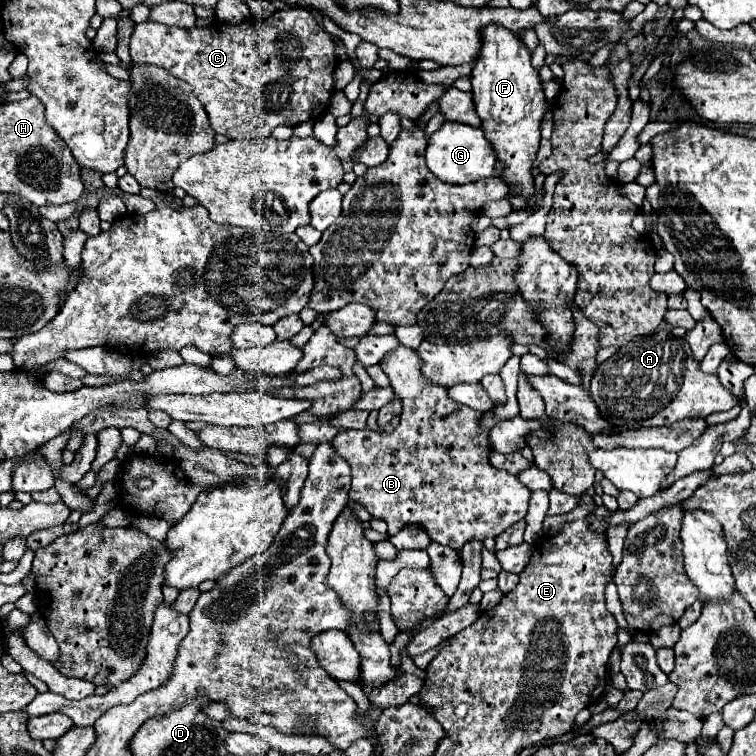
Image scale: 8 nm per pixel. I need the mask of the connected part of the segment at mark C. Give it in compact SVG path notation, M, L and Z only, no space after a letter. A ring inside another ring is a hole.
M291 8L285 14L275 12L271 18L259 18L259 22L249 18L243 24L235 26L215 24L207 28L167 28L165 24L143 22L137 24L131 34L131 58L137 64L163 66L173 76L189 82L209 114L211 128L217 134L223 134L233 140L263 138L269 136L277 126L295 126L307 120L315 122L327 112L329 98L333 94L333 70L337 66L331 36L323 30L315 16L307 12L307 8ZM257 96L263 96L265 102L259 110L249 106L249 102L257 102Z

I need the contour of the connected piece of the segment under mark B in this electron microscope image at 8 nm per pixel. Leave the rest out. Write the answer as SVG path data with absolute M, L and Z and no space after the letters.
M399 346L391 350L381 360L381 368L389 376L395 394L401 396L401 402L403 402L401 424L391 434L371 432L369 428L345 430L331 440L337 454L345 458L351 466L353 484L349 490L349 498L363 504L371 516L381 520L385 516L389 522L393 522L393 524L387 524L389 536L397 534L407 524L417 524L431 538L445 538L435 542L451 546L455 550L459 550L469 540L495 538L501 532L505 532L509 526L513 526L515 522L523 520L523 516L527 514L527 502L529 502L531 490L523 486L515 476L503 470L495 470L489 464L488 458L494 449L487 434L477 432L481 412L453 402L447 396L447 388L427 382L421 376L421 360L411 348Z

